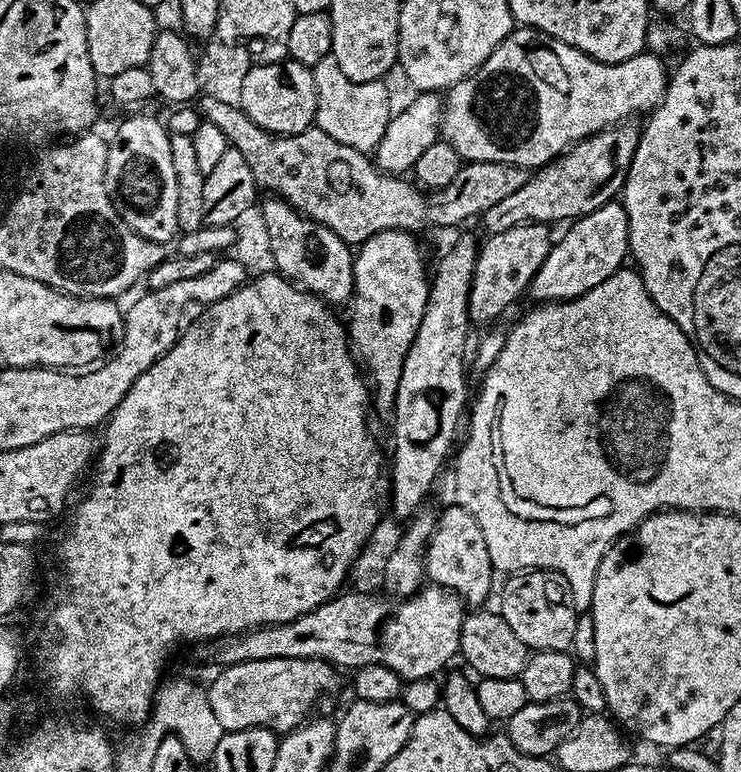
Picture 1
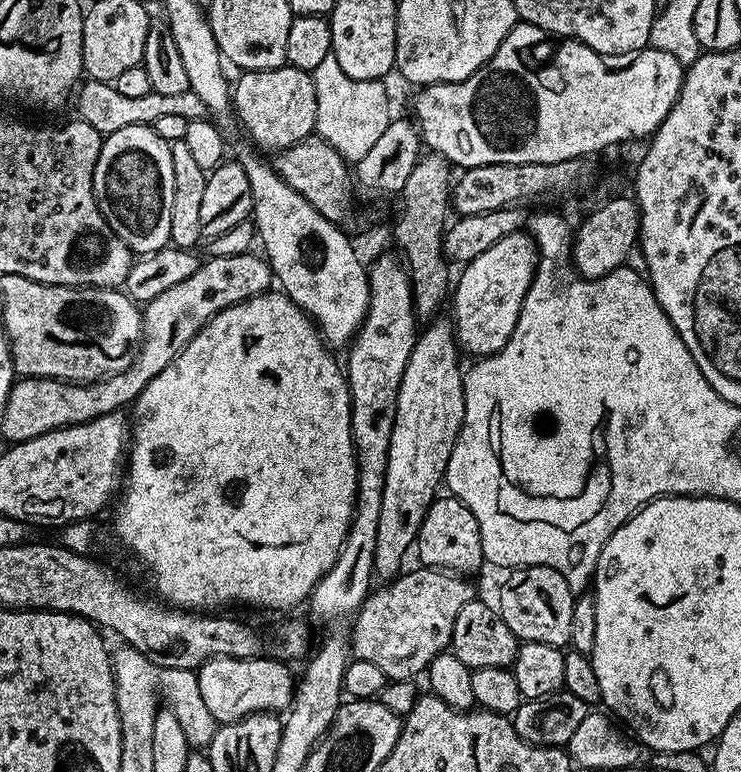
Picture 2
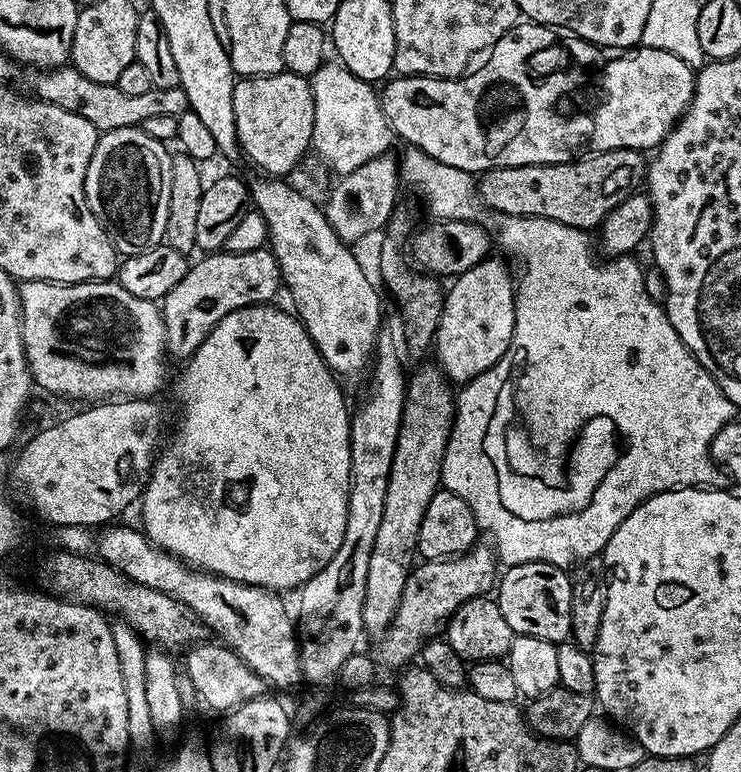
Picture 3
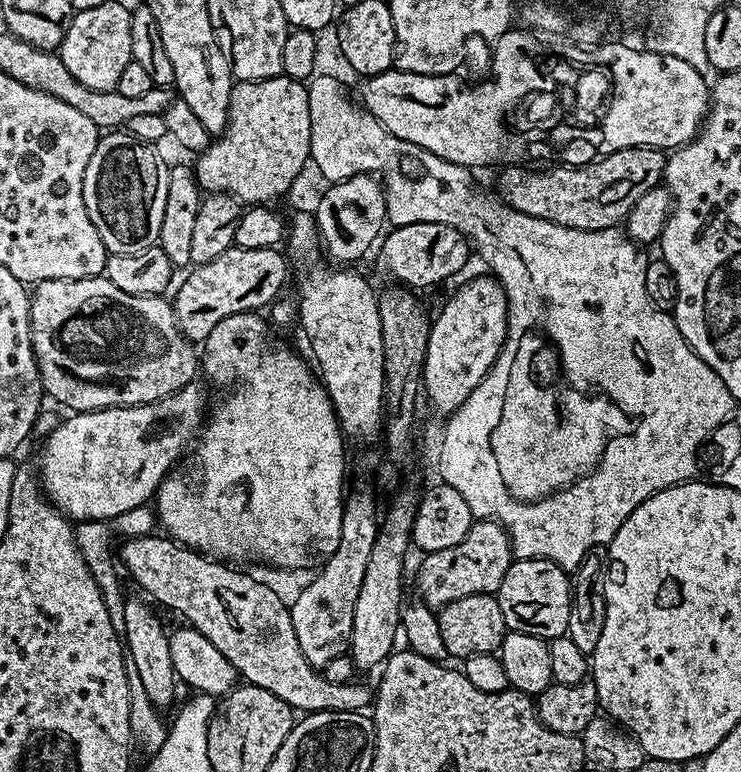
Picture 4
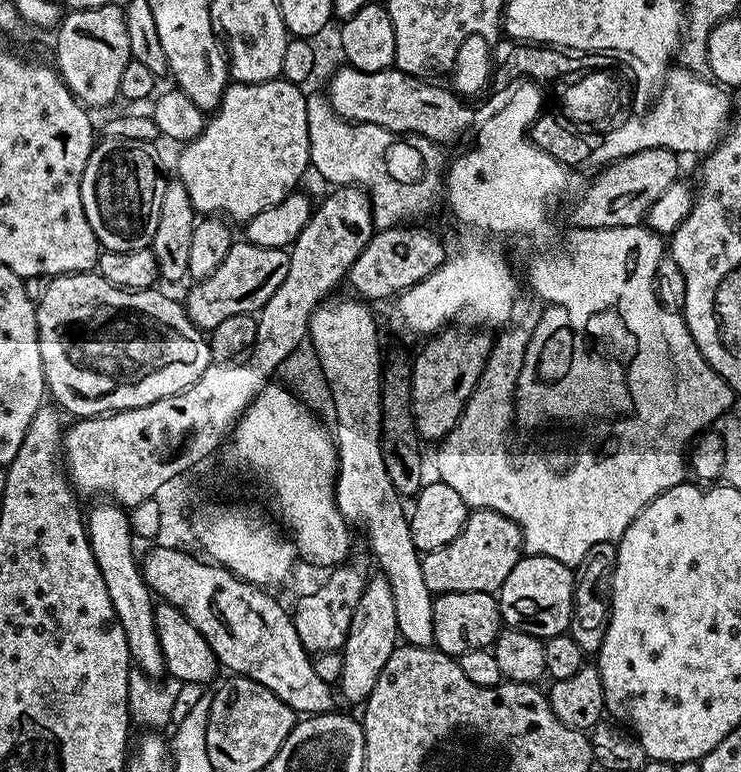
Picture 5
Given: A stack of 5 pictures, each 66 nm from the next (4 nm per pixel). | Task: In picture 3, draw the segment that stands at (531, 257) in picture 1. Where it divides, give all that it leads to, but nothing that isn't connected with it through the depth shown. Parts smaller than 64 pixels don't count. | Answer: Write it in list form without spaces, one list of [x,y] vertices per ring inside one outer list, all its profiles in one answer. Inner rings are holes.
[[[485,258],[480,264],[476,264],[470,270],[463,272],[461,276],[451,281],[450,287],[444,294],[444,313],[440,319],[440,325],[436,331],[434,341],[435,359],[438,367],[443,370],[449,381],[463,386],[478,374],[482,374],[487,368],[493,368],[506,354],[510,346],[510,338],[514,334],[516,325],[516,290],[514,287],[514,276],[508,273],[508,268],[503,264],[505,261]]]

